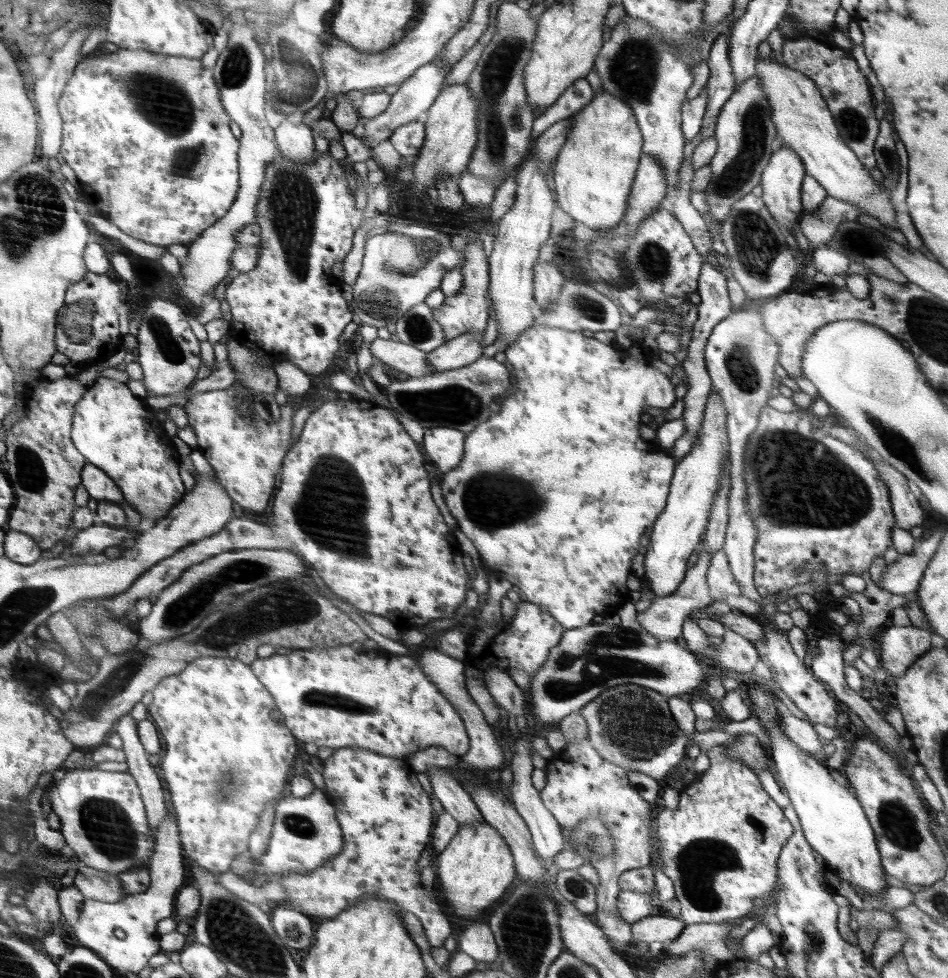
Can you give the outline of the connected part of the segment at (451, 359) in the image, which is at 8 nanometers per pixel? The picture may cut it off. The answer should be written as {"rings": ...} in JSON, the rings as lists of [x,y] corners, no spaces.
{"rings":[[[461,334],[459,337],[453,338],[438,348],[427,352],[427,364],[431,366],[434,373],[454,370],[464,366],[471,365],[472,362],[478,361],[482,354],[482,344],[480,341],[483,339],[484,334]]]}

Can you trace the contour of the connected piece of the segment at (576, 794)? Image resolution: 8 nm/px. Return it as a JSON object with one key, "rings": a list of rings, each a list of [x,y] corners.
{"rings":[[[588,738],[575,740],[560,753],[554,753],[547,759],[547,766],[547,779],[544,788],[539,790],[539,795],[557,822],[562,827],[573,829],[586,817],[600,817],[613,836],[615,850],[609,856],[598,856],[589,852],[590,864],[597,871],[599,878],[598,911],[593,916],[596,917],[596,924],[600,930],[608,936],[608,943],[616,950],[622,951],[629,947],[632,941],[632,927],[619,912],[619,894],[622,892],[619,878],[628,870],[650,865],[650,854],[653,854],[652,824],[649,824],[652,821],[650,804],[628,783],[628,770],[604,759]]]}

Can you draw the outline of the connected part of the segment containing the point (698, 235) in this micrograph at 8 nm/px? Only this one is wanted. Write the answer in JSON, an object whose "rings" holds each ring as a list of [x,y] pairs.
{"rings":[[[699,134],[694,140],[687,142],[684,148],[685,160],[681,166],[679,173],[679,186],[666,196],[666,200],[671,202],[673,206],[673,214],[686,228],[687,233],[692,237],[692,242],[695,242],[695,249],[703,255],[704,260],[706,256],[712,253],[712,237],[709,231],[709,221],[706,216],[700,214],[694,206],[691,205],[690,194],[692,194],[691,180],[695,172],[695,168],[691,165],[691,156],[696,146],[704,140],[703,136]]]}

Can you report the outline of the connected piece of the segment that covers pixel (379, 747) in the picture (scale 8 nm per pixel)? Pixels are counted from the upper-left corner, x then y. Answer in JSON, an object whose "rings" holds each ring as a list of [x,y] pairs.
{"rings":[[[350,645],[330,648],[311,648],[292,654],[276,654],[259,658],[250,663],[256,670],[256,678],[268,686],[275,703],[284,715],[284,724],[302,742],[312,742],[318,748],[365,748],[392,758],[407,760],[413,752],[421,752],[429,746],[442,746],[450,754],[461,757],[470,749],[470,735],[464,718],[424,674],[414,654],[379,656],[370,658],[357,652]]]}

